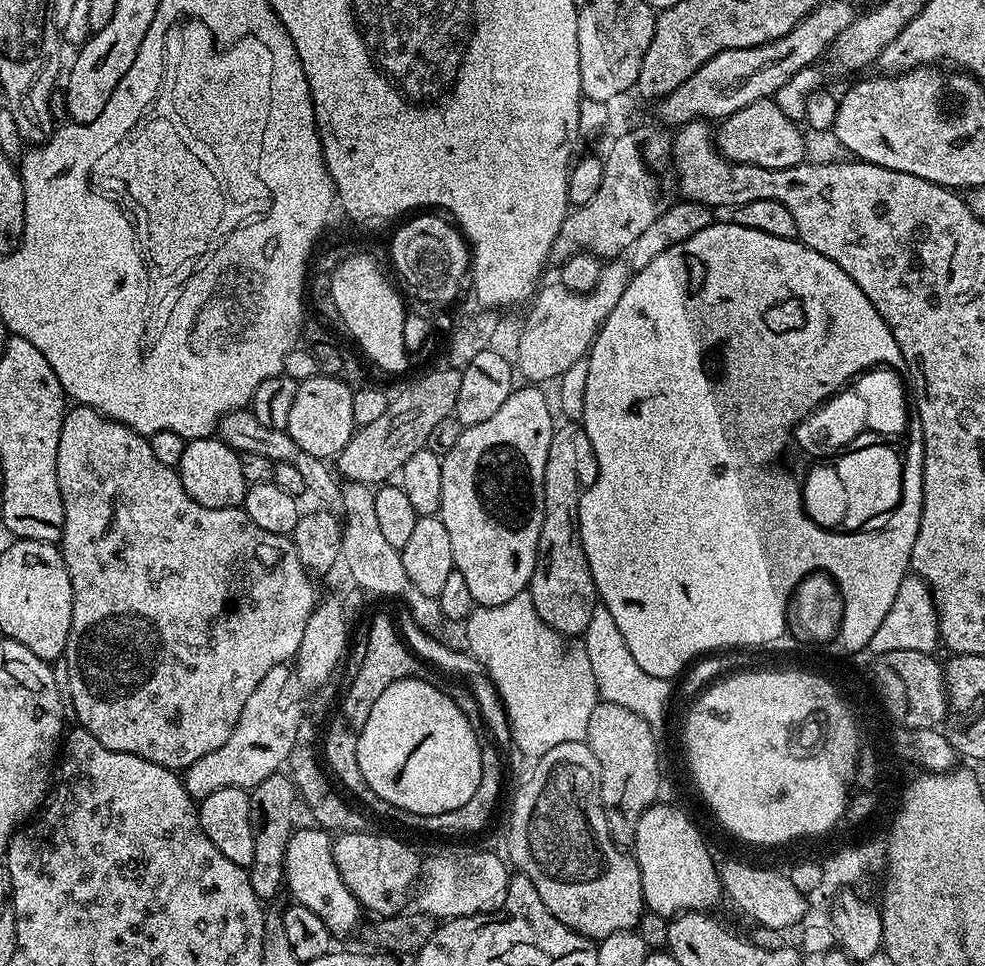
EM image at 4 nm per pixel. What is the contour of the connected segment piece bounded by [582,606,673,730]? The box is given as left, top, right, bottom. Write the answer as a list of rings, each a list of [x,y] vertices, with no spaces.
[[[597,606],[594,614],[590,614],[590,626],[586,626],[582,643],[582,655],[590,658],[590,670],[594,670],[597,697],[606,702],[614,702],[614,706],[626,706],[626,710],[634,710],[638,718],[646,718],[650,727],[660,730],[668,716],[668,699],[672,696],[673,685],[662,678],[654,678],[654,674],[646,674],[646,670],[638,666],[610,610]]]

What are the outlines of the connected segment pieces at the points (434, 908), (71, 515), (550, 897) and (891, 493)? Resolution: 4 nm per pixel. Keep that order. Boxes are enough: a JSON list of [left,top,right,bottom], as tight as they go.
[[418,852,510,918],[56,406,318,768],[507,741,646,942],[835,443,903,531]]

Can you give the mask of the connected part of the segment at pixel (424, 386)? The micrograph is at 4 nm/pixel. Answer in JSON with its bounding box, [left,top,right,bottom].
[335,366,462,486]

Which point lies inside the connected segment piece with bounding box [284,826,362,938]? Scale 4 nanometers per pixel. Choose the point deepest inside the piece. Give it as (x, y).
(311, 876)

